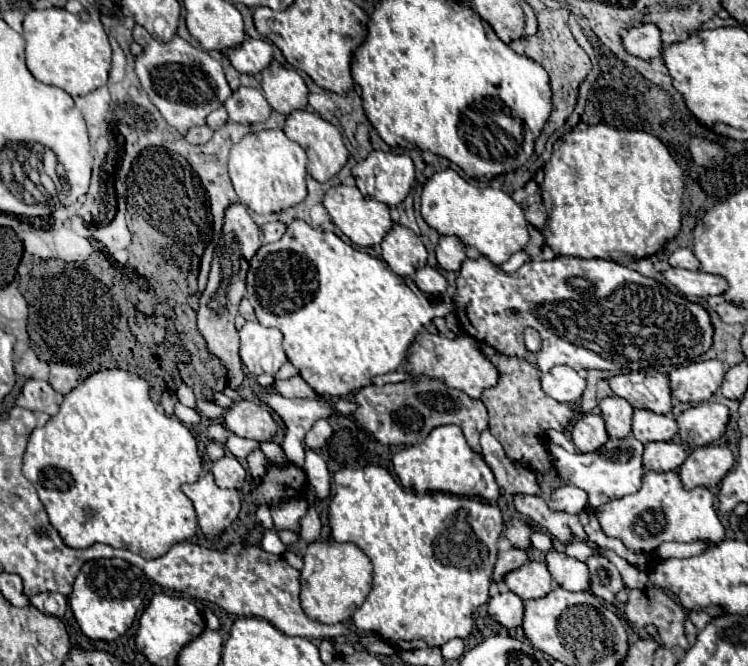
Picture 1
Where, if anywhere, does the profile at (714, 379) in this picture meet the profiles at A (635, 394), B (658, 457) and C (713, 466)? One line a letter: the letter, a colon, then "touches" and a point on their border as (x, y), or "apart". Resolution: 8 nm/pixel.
A: touches (669, 385)
B: apart
C: apart

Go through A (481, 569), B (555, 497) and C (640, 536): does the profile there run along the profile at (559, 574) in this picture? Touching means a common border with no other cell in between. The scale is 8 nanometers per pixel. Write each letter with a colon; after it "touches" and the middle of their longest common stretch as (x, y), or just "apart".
A: apart
B: apart
C: apart

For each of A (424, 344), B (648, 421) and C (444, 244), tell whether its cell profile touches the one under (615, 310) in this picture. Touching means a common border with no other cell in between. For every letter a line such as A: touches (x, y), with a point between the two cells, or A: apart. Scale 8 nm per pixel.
A: touches (471, 336)
B: apart
C: touches (461, 267)

